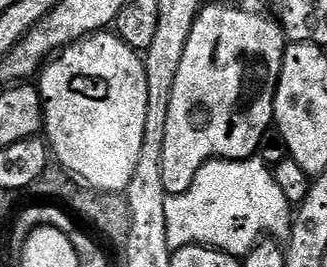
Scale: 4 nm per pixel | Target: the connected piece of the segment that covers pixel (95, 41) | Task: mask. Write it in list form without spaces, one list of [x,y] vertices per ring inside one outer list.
[[[100,32],[90,34],[88,38],[82,38],[80,42],[74,42],[44,65],[37,78],[37,89],[43,101],[43,124],[45,127],[45,141],[53,155],[54,161],[63,166],[66,170],[76,174],[81,180],[85,180],[93,188],[104,190],[110,194],[123,194],[127,189],[129,180],[133,180],[133,171],[137,168],[137,160],[141,156],[141,140],[145,136],[145,108],[149,108],[149,84],[145,76],[142,57],[129,48],[120,40],[118,34],[114,32]]]

